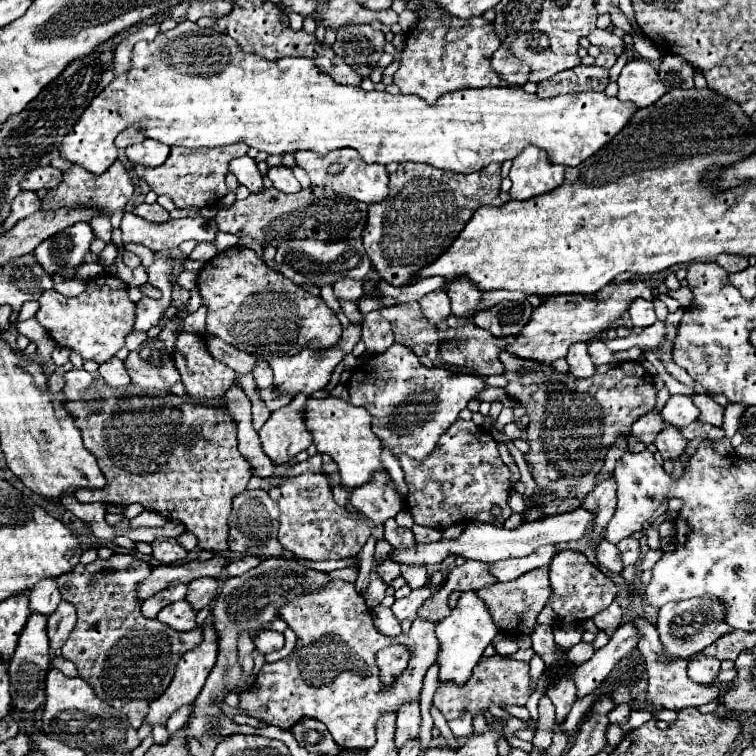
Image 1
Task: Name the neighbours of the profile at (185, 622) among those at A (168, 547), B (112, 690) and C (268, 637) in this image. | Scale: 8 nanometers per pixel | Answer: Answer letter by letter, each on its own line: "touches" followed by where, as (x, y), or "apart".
A: apart
B: touches (174, 628)
C: apart

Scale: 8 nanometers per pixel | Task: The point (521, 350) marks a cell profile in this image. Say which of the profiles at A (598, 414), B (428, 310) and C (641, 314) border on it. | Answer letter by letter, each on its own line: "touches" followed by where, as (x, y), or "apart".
A: touches (526, 358)
B: apart
C: touches (634, 300)

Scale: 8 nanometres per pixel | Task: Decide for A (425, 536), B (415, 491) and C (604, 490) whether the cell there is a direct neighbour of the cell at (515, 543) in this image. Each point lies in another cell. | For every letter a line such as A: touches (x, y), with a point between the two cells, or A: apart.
A: touches (429, 542)
B: touches (479, 520)
C: touches (592, 515)

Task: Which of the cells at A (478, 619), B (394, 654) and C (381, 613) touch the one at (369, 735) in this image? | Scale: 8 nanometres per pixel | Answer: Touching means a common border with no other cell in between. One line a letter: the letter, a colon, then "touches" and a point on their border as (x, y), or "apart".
A: touches (437, 643)
B: touches (400, 672)
C: touches (377, 628)

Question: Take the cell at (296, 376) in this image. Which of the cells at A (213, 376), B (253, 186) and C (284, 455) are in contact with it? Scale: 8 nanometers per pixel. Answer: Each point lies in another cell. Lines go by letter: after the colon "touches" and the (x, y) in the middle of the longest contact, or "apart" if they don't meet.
A: apart
B: apart
C: touches (304, 393)

